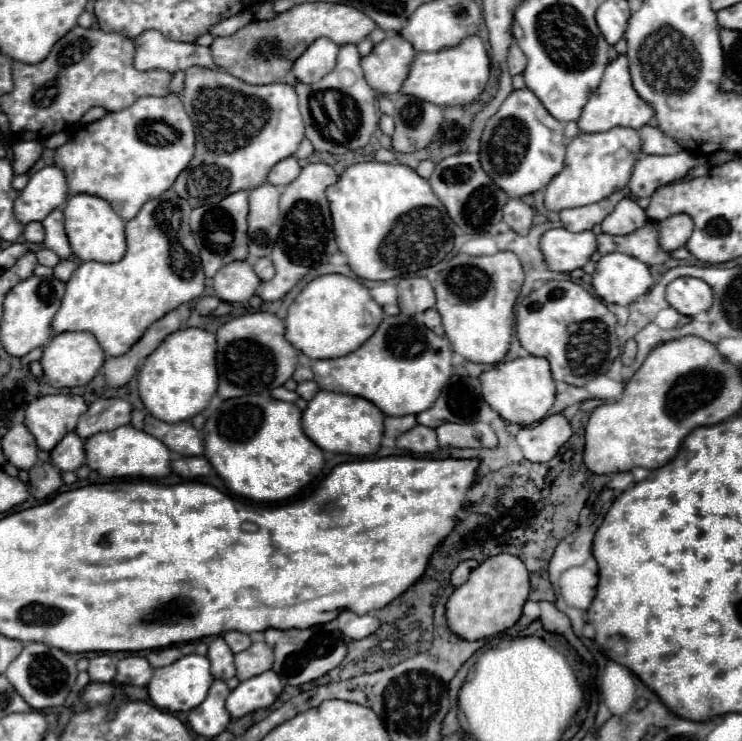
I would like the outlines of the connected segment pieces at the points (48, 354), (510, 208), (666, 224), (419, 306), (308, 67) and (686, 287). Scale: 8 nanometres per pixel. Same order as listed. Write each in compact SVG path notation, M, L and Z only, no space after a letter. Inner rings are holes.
M87 331L55 335L49 341L49 345L43 349L43 357L41 357L45 379L53 387L77 387L77 385L89 383L101 369L103 361L105 361L103 349L99 347L97 339Z
M509 199L507 207L503 207L503 221L519 235L527 235L533 225L533 215L533 207L521 199Z
M677 213L677 215L671 215L669 219L661 221L659 229L661 229L659 243L665 251L671 253L671 251L683 247L687 243L687 239L691 237L693 219L687 213Z
M405 277L397 285L399 307L405 315L419 315L435 305L435 293L425 277Z
M317 39L297 61L293 67L293 75L301 83L317 83L327 73L333 71L337 63L339 45L331 39Z
M679 277L667 285L665 299L679 313L695 317L701 311L707 311L713 303L711 287L695 277Z

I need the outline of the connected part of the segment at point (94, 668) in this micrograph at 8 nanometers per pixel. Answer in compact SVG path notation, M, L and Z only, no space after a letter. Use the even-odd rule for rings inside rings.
M97 655L89 659L87 673L95 683L111 683L117 673L117 661L111 655Z

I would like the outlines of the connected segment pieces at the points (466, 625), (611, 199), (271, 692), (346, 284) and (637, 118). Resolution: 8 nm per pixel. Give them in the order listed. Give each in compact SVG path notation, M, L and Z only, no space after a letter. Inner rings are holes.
M495 555L471 571L467 583L457 587L447 601L447 621L451 631L463 639L483 639L497 635L517 623L529 595L529 571L515 555Z
M615 191L609 197L585 205L585 207L575 207L575 209L563 209L559 213L561 223L565 229L569 231L585 231L585 229L593 229L595 225L599 225L613 209L615 205L625 197L625 191Z
M265 671L263 675L241 681L237 689L233 689L225 701L225 709L233 719L239 719L247 713L273 705L286 683L275 675L275 671Z
M345 275L315 277L291 303L285 325L287 341L309 359L335 359L361 347L379 327L385 313L369 289Z
M619 55L615 61L611 61L603 73L601 85L597 91L591 95L589 103L585 105L579 123L579 129L583 133L601 133L609 131L613 127L631 127L631 129L641 129L647 123L651 123L655 111L647 101L643 101L637 91L631 85L631 75L629 75L629 61L625 55Z

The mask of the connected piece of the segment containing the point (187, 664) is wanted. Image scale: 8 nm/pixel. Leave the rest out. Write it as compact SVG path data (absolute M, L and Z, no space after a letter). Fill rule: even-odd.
M191 653L191 655L177 659L175 663L167 665L167 667L155 669L147 689L149 689L151 701L159 709L167 709L171 713L177 713L177 711L189 711L189 709L197 707L199 703L203 703L211 683L213 683L213 675L211 675L211 669L209 669L209 659L203 657L203 655Z

